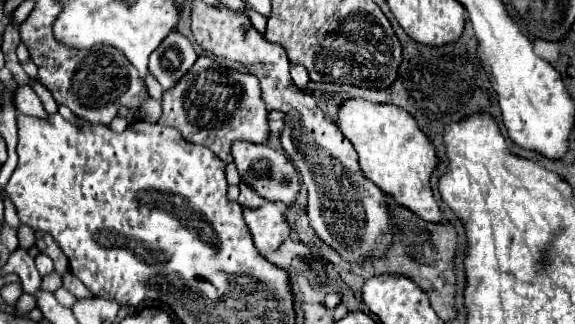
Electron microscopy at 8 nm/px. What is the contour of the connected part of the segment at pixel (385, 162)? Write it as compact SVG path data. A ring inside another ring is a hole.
M350 99L340 107L338 127L356 149L360 171L374 185L378 185L398 205L404 205L424 221L442 223L442 211L436 205L430 185L430 177L440 159L434 145L418 129L414 117L408 111L396 105L378 105L366 103L362 99Z

